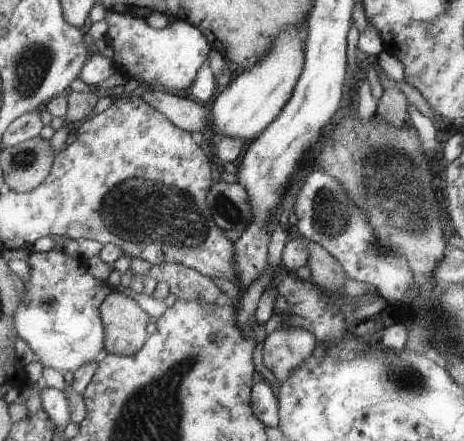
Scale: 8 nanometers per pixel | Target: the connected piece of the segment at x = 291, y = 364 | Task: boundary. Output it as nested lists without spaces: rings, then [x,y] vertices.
[[[280,327],[267,335],[260,344],[263,364],[282,383],[311,356],[316,341],[312,333],[302,328]]]

